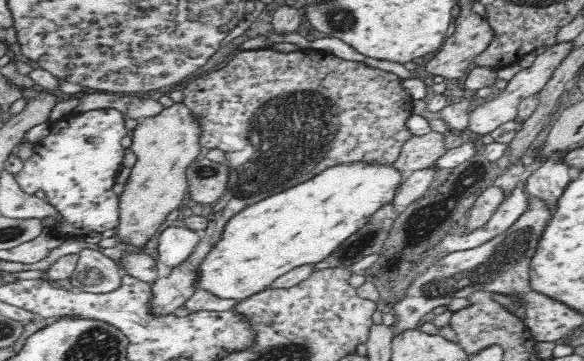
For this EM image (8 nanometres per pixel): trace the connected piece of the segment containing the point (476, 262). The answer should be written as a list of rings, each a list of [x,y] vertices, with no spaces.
[[[532,195],[528,197],[529,208],[508,230],[476,248],[447,254],[420,271],[416,280],[408,286],[404,298],[393,303],[397,322],[390,328],[394,331],[394,336],[402,331],[415,329],[423,315],[432,312],[437,306],[447,305],[458,297],[468,298],[470,293],[478,289],[514,295],[516,308],[512,315],[521,320],[526,318],[523,296],[529,289],[530,261],[540,240],[539,236],[552,216],[552,210],[542,199]]]

